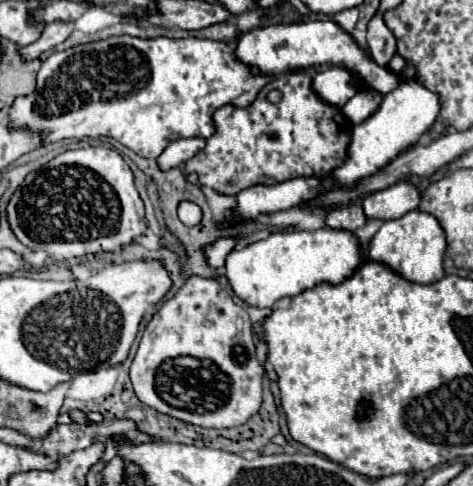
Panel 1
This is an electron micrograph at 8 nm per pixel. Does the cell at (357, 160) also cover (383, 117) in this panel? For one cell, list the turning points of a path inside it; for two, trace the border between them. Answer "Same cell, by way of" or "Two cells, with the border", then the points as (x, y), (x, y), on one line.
Same cell, by way of (369, 139)

